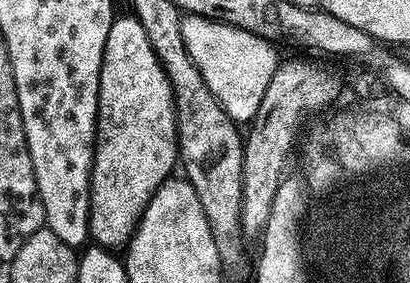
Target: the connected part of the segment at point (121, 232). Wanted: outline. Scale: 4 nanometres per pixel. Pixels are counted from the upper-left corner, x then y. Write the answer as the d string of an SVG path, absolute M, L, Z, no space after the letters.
M115 16L108 43L104 43L98 84L98 130L94 136L94 166L90 169L90 237L111 251L117 250L117 245L125 246L155 190L173 174L170 172L179 161L178 110L170 76L138 18Z

